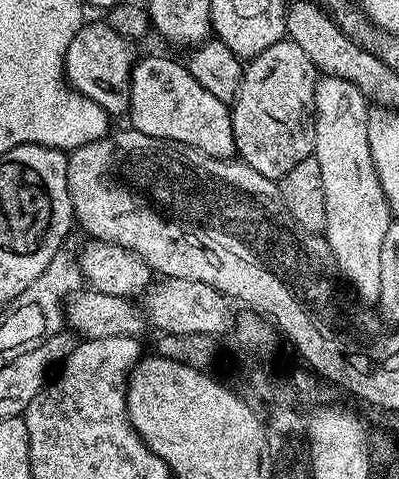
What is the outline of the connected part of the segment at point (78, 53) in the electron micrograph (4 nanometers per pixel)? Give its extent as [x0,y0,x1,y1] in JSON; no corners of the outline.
[66,21,135,116]

